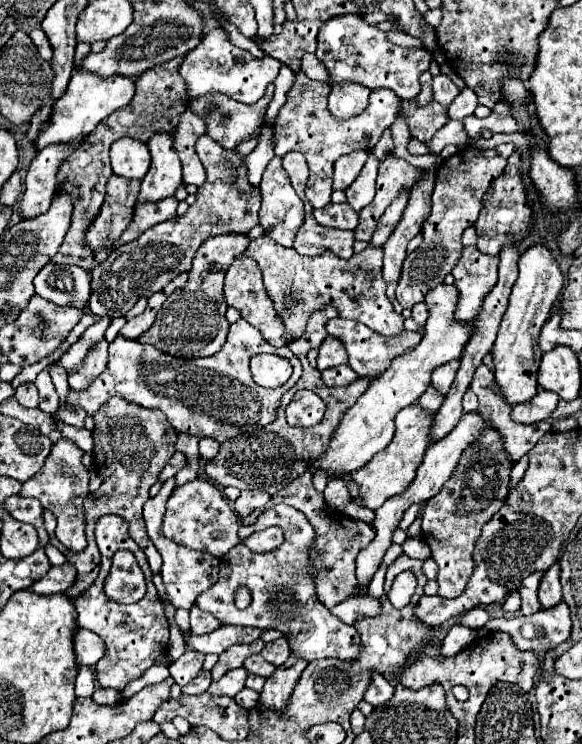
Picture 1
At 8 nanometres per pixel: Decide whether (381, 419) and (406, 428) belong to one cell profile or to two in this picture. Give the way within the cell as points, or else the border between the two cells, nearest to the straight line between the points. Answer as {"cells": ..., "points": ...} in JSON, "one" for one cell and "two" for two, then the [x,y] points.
{"cells":"two","points":[[348,477],[361,466],[365,466],[376,453],[382,452],[387,448],[395,433],[396,415],[403,408],[416,403]]}

